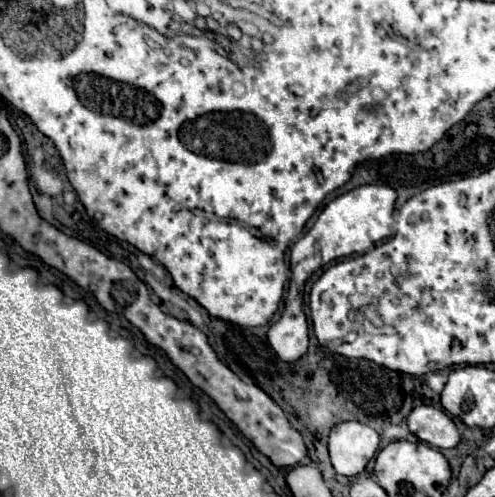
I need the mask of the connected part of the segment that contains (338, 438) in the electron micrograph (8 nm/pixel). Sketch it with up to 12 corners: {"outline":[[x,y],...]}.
{"outline":[[341,422],[329,436],[337,474],[357,476],[379,448],[379,434]]}

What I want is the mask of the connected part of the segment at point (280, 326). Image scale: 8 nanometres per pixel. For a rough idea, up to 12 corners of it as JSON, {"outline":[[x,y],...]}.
{"outline":[[303,296],[285,298],[267,340],[277,356],[295,362],[307,352]]}

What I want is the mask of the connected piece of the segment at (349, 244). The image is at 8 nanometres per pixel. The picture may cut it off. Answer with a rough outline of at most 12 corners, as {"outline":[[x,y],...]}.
{"outline":[[397,192],[337,196],[293,244],[291,266],[367,252],[391,236]]}

